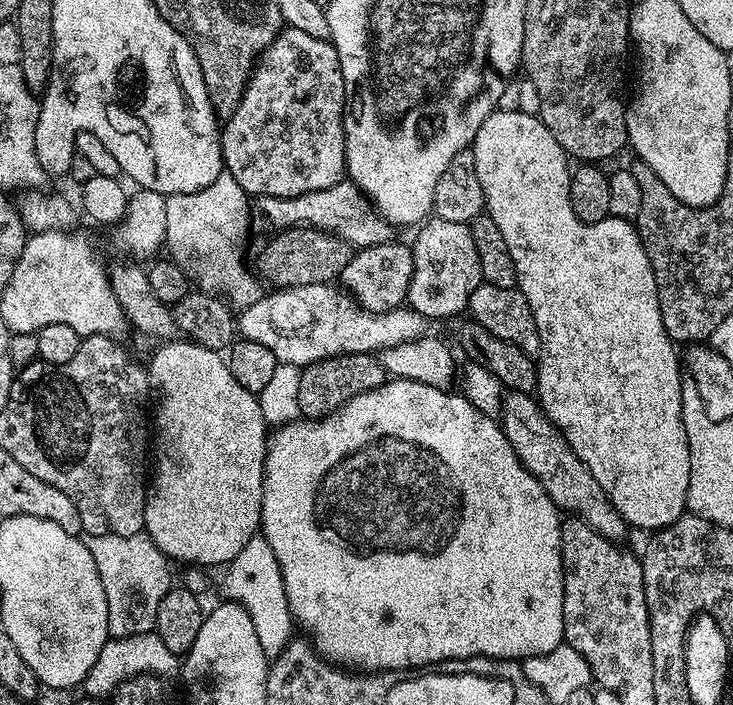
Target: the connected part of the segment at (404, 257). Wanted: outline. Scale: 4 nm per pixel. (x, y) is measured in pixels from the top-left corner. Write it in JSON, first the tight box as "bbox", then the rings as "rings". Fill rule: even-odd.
{"bbox":[339,238,414,314],"rings":[[[393,238],[359,249],[350,262],[346,262],[346,270],[342,270],[339,283],[366,310],[383,314],[391,308],[401,307],[408,299],[410,278],[414,274],[414,254],[407,243],[399,244],[398,240]]]}

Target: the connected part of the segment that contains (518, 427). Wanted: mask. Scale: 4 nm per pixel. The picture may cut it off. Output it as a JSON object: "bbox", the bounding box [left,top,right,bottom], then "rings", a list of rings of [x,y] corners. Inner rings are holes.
{"bbox":[498,391,630,541],"rings":[[[505,391],[504,401],[498,423],[504,429],[504,437],[510,442],[514,454],[518,454],[520,464],[546,490],[546,494],[556,503],[561,513],[577,516],[584,520],[598,534],[608,540],[623,541],[623,536],[630,532],[630,526],[618,514],[618,510],[608,500],[608,495],[598,486],[594,474],[586,470],[582,458],[574,454],[574,450],[566,442],[566,438],[550,422],[550,418],[540,408],[540,402],[535,395],[526,392]]]}

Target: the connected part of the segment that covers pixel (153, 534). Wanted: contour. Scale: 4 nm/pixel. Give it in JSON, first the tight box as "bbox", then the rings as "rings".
{"bbox":[144,338,269,566],"rings":[[[173,338],[161,343],[160,348],[152,356],[152,361],[147,361],[148,378],[151,391],[154,393],[154,468],[156,473],[151,473],[150,487],[146,492],[144,501],[144,532],[162,550],[169,561],[181,560],[184,566],[209,566],[208,564],[228,565],[250,542],[252,536],[257,535],[260,526],[260,511],[262,510],[262,490],[264,489],[264,454],[268,437],[269,425],[264,422],[262,406],[257,393],[246,390],[245,386],[234,378],[228,369],[228,361],[221,353],[201,344],[194,344],[187,338]]]}

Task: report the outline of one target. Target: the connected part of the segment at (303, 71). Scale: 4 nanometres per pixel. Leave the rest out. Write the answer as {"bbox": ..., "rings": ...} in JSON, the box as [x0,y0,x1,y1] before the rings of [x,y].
{"bbox":[220,27,346,198],"rings":[[[285,27],[270,42],[265,52],[261,52],[256,67],[252,69],[252,76],[248,80],[246,90],[238,102],[238,110],[223,121],[220,133],[220,145],[222,146],[222,158],[224,166],[234,178],[236,186],[248,193],[249,197],[259,198],[273,196],[274,198],[294,198],[298,194],[310,194],[310,190],[326,190],[330,186],[340,183],[345,179],[346,146],[344,145],[344,83],[342,82],[342,62],[338,62],[336,47],[328,40],[310,38],[310,34],[302,34],[302,30],[294,30]]]}

